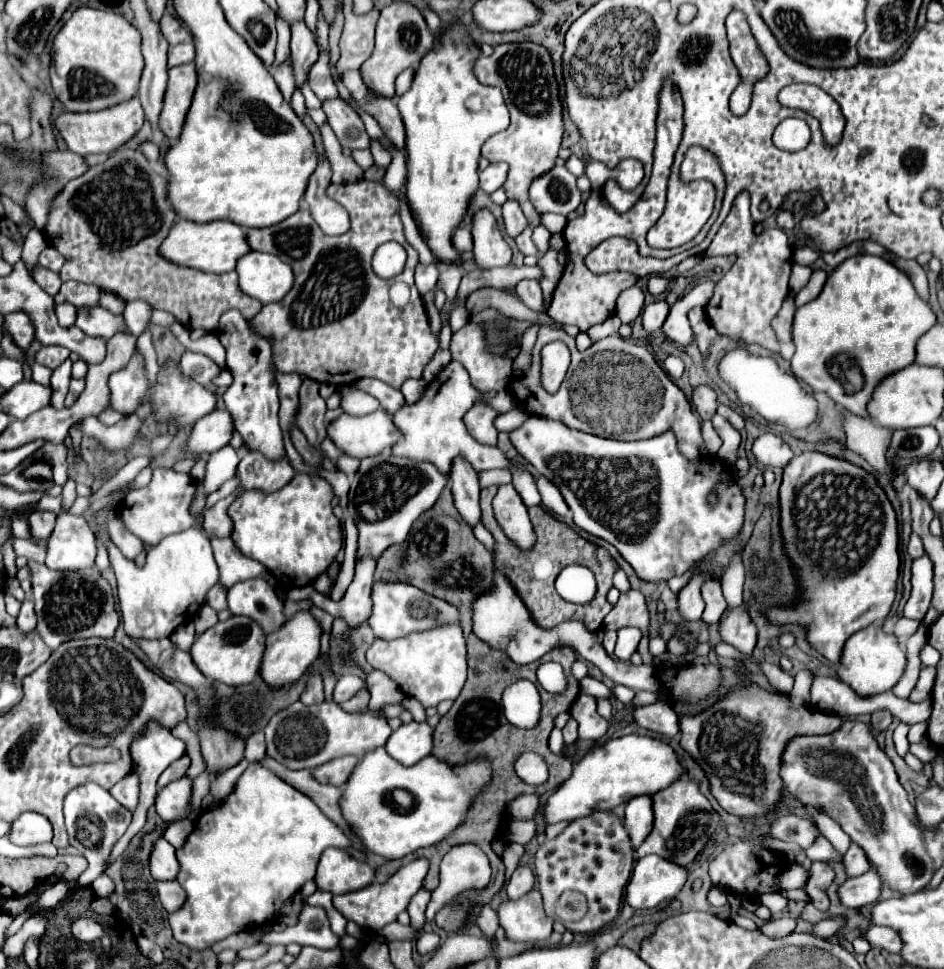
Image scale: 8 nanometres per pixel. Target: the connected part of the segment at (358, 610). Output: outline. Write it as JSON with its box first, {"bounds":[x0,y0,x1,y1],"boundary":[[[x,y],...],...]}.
{"bounds":[288,555,376,627],"boundary":[[[356,555],[356,575],[354,581],[350,583],[346,595],[342,601],[334,603],[332,599],[324,597],[318,593],[312,585],[304,589],[290,589],[288,599],[292,601],[306,601],[310,599],[314,607],[324,609],[332,617],[344,617],[344,621],[352,627],[368,621],[370,617],[370,593],[374,585],[374,569],[376,569],[376,559],[372,555]]]}

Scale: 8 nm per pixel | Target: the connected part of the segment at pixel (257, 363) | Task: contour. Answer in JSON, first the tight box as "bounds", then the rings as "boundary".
{"bounds":[218,309,286,459],"boundary":[[[228,309],[220,317],[218,339],[228,353],[228,371],[234,377],[234,383],[226,389],[222,399],[236,419],[236,431],[244,437],[248,449],[256,449],[268,459],[282,457],[286,451],[278,425],[278,383],[272,361],[272,337],[260,337],[252,331],[252,325],[248,325],[248,319],[240,311]]]}

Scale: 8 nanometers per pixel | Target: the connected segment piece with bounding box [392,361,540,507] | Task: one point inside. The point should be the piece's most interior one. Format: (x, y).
(433, 430)

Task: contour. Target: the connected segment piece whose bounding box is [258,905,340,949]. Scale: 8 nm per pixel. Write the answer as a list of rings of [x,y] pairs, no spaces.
[[[304,905],[300,921],[292,927],[286,927],[284,931],[266,931],[258,943],[300,943],[300,945],[312,945],[318,949],[336,949],[340,945],[340,937],[332,933],[328,915],[322,907]]]

